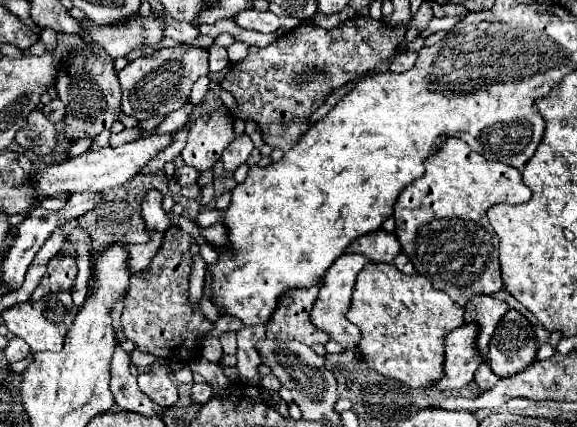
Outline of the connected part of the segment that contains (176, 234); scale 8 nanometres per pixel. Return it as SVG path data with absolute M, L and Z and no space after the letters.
M171 226L163 234L163 244L153 256L151 264L135 272L131 276L129 290L125 294L125 308L121 316L123 334L131 340L137 350L155 354L167 360L191 360L193 350L197 348L197 340L213 328L211 322L203 318L203 314L187 304L189 290L189 274L191 274L191 252L189 246L193 238L177 226Z

